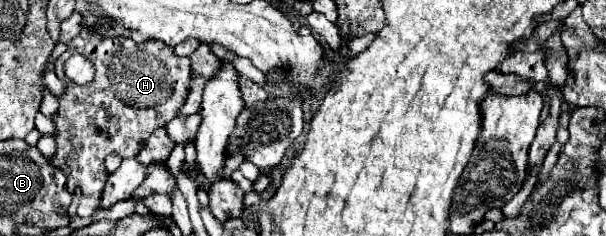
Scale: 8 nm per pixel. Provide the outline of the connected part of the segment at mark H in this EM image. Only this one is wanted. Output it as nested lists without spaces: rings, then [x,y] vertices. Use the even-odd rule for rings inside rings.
[[[82,30],[56,60],[56,74],[66,86],[60,96],[60,108],[56,116],[52,116],[56,124],[54,140],[58,148],[58,168],[66,172],[66,188],[70,192],[74,192],[76,184],[84,184],[78,216],[92,216],[108,174],[104,158],[114,150],[124,158],[136,156],[142,150],[144,138],[178,116],[178,108],[184,104],[190,86],[190,60],[176,56],[174,48],[162,40],[148,40],[144,44],[136,44],[128,38],[102,40]],[[76,52],[90,58],[96,66],[96,76],[86,86],[72,82],[64,74],[64,62]]]

